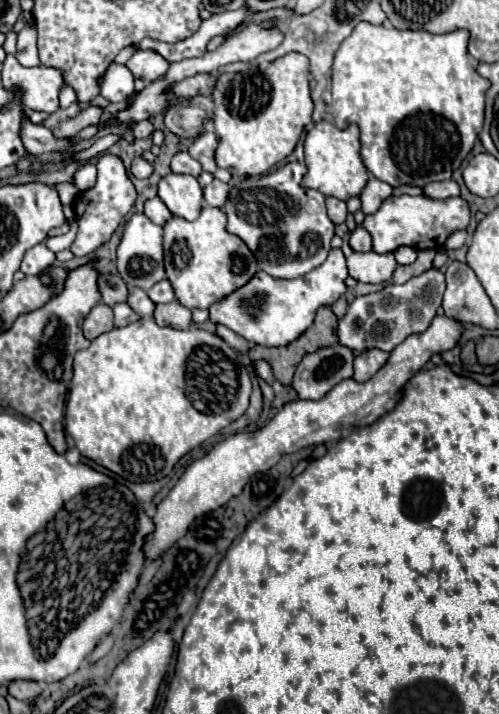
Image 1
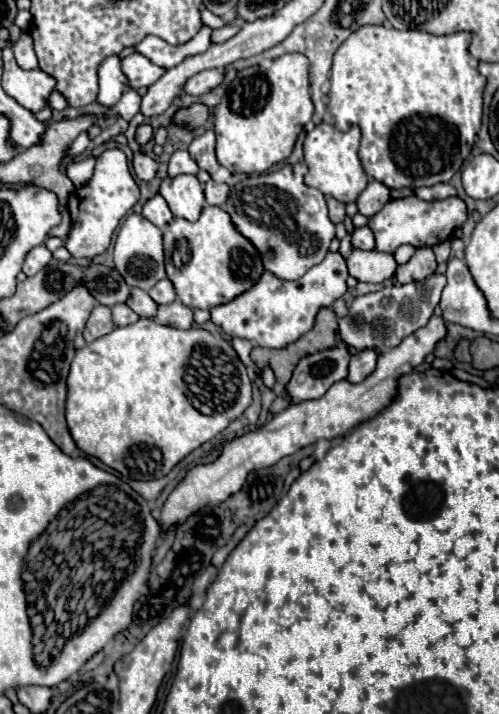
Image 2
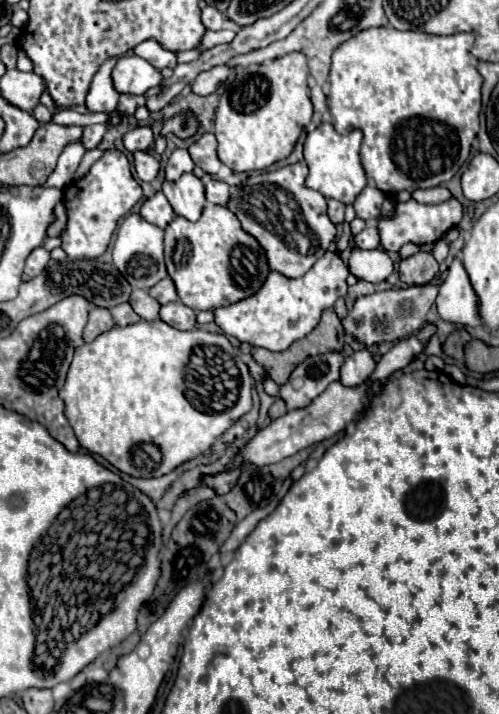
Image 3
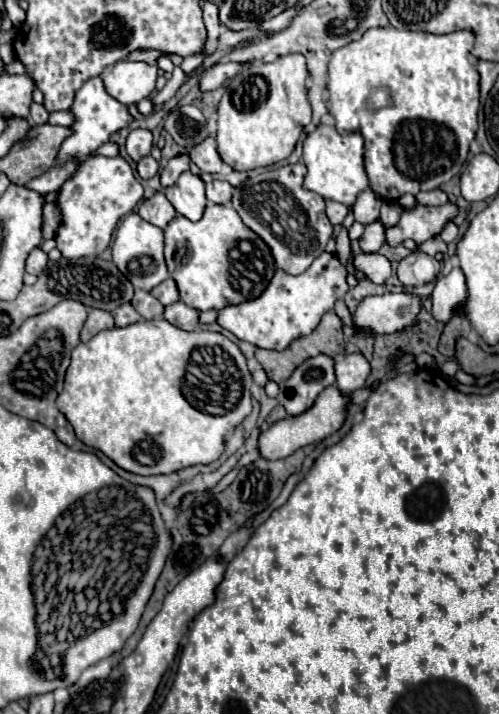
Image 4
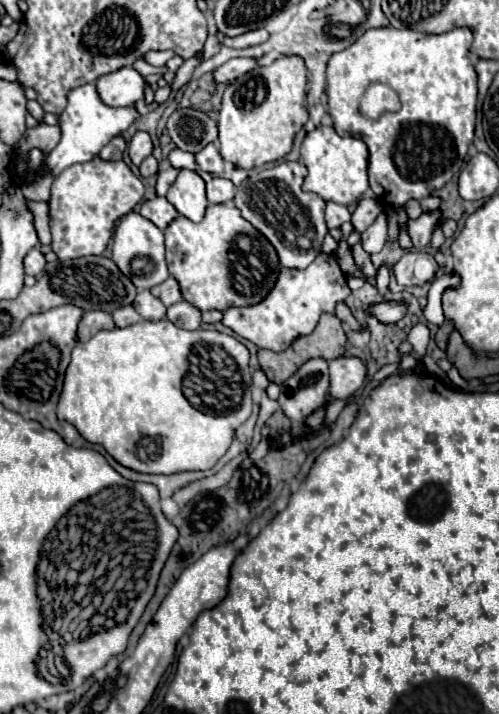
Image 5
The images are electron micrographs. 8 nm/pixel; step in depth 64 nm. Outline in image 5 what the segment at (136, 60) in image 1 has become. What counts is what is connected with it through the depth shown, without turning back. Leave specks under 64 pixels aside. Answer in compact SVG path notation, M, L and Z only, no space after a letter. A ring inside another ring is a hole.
M124 66L116 72L104 74L96 80L100 98L110 106L132 106L144 98L144 92L150 84L146 78L132 66Z

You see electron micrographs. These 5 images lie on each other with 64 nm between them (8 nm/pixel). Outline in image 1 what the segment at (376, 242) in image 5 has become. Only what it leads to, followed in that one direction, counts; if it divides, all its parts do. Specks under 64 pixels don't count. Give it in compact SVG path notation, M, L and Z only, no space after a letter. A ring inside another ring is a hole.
M358 226L350 236L350 246L356 252L370 252L372 250L372 238L362 226Z

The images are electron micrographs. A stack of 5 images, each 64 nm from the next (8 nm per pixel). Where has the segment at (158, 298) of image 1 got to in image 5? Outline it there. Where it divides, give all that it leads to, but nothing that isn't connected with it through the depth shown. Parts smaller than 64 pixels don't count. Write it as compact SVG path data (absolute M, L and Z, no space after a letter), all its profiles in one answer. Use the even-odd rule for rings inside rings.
M170 276L166 282L162 282L160 286L154 286L154 288L152 288L152 294L154 294L156 298L160 298L164 306L172 306L172 304L176 304L176 302L182 300L178 282L176 282L172 276Z

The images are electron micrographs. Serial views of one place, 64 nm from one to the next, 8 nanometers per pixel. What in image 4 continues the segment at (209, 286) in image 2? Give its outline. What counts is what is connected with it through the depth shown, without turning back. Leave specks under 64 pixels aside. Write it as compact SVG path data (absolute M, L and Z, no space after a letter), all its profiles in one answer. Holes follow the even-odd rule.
M208 202L198 222L176 216L164 228L164 246L168 272L178 286L180 300L196 310L220 310L252 300L276 272L268 246L244 226L232 206Z

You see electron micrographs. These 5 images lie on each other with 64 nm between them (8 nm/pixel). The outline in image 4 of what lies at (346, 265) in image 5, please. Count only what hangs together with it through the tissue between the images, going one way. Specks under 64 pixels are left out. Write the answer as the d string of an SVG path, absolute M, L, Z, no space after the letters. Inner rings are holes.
M342 228L340 234L336 236L336 256L346 264L348 256L350 256L350 244L348 244L348 230Z

